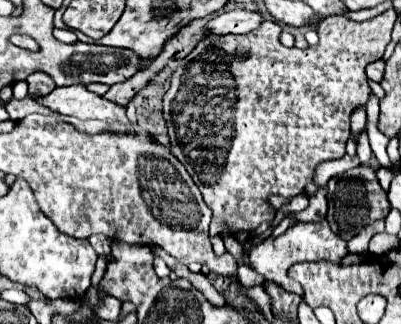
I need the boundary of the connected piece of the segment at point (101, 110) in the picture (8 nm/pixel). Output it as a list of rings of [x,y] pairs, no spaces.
[[[70,84],[64,88],[54,88],[46,96],[32,96],[32,98],[36,102],[40,102],[42,106],[54,110],[54,112],[70,114],[70,116],[76,116],[80,120],[98,118],[98,120],[106,120],[106,122],[120,120],[120,122],[128,124],[126,110],[122,106],[92,94],[82,84]]]

